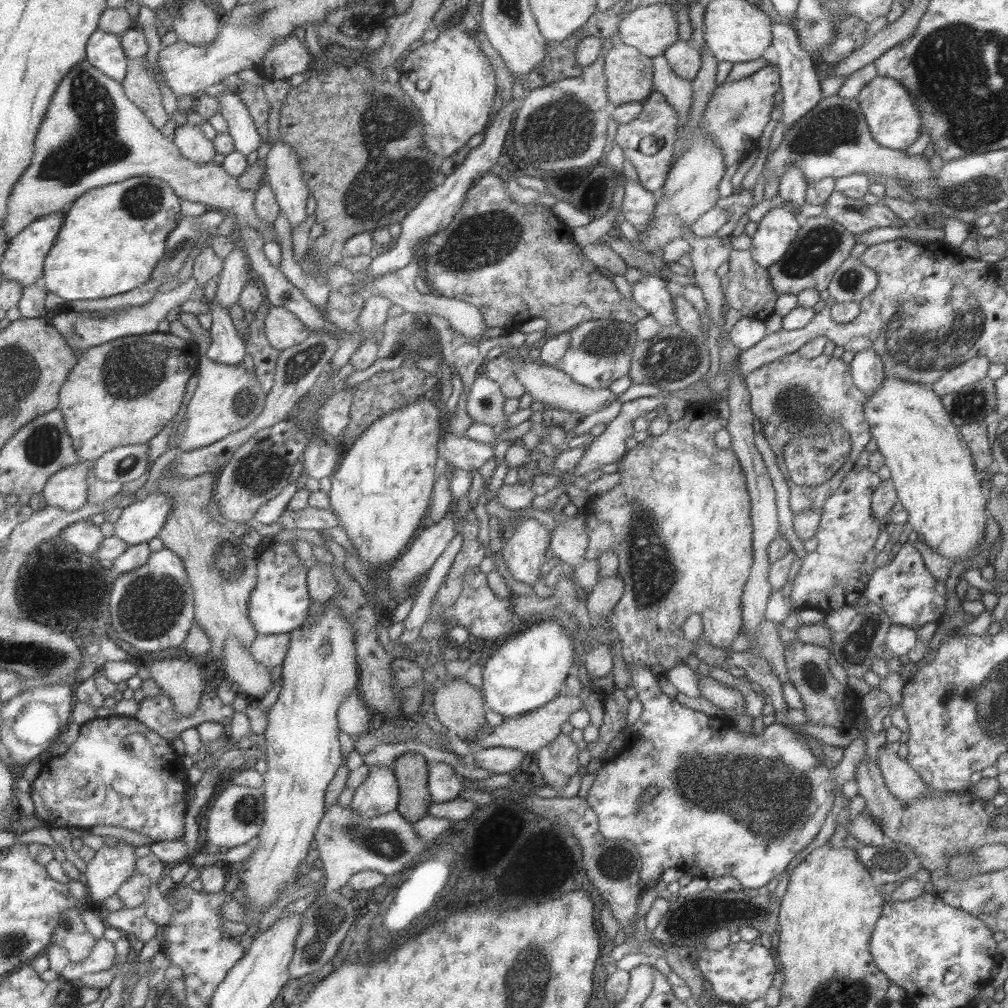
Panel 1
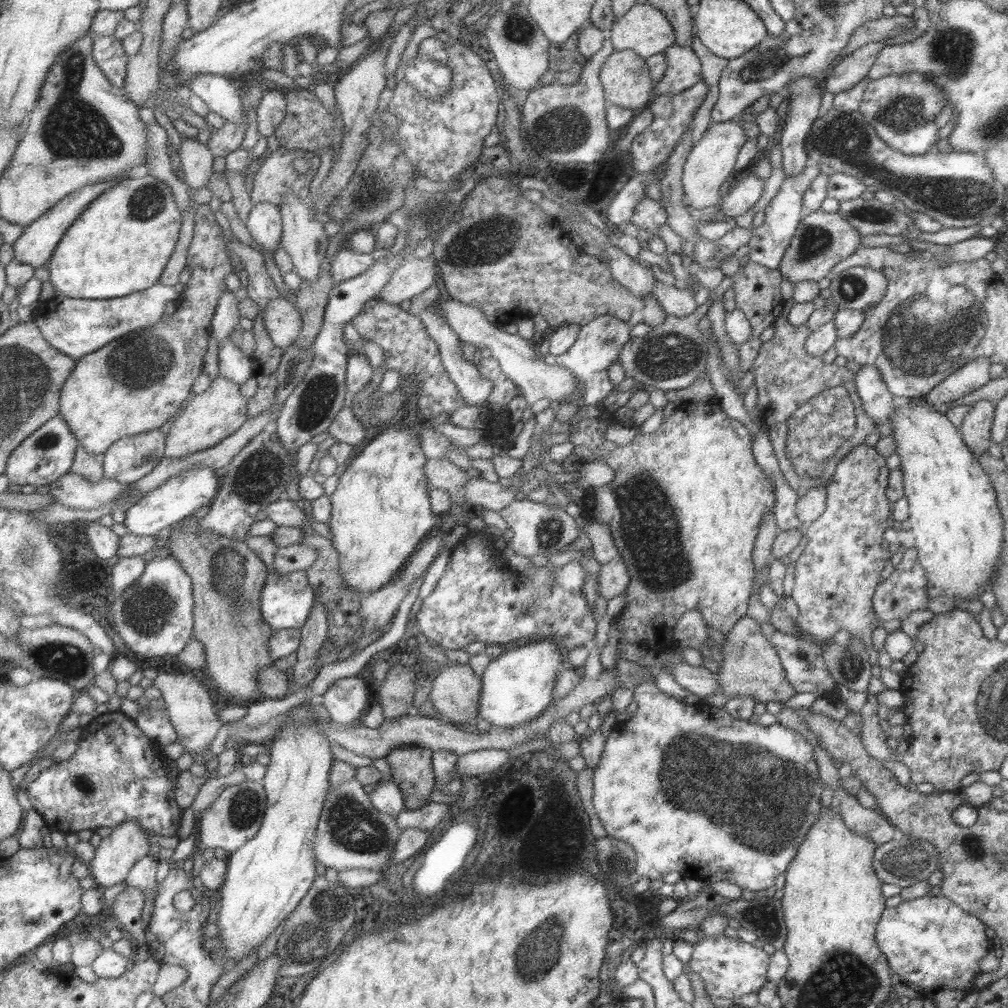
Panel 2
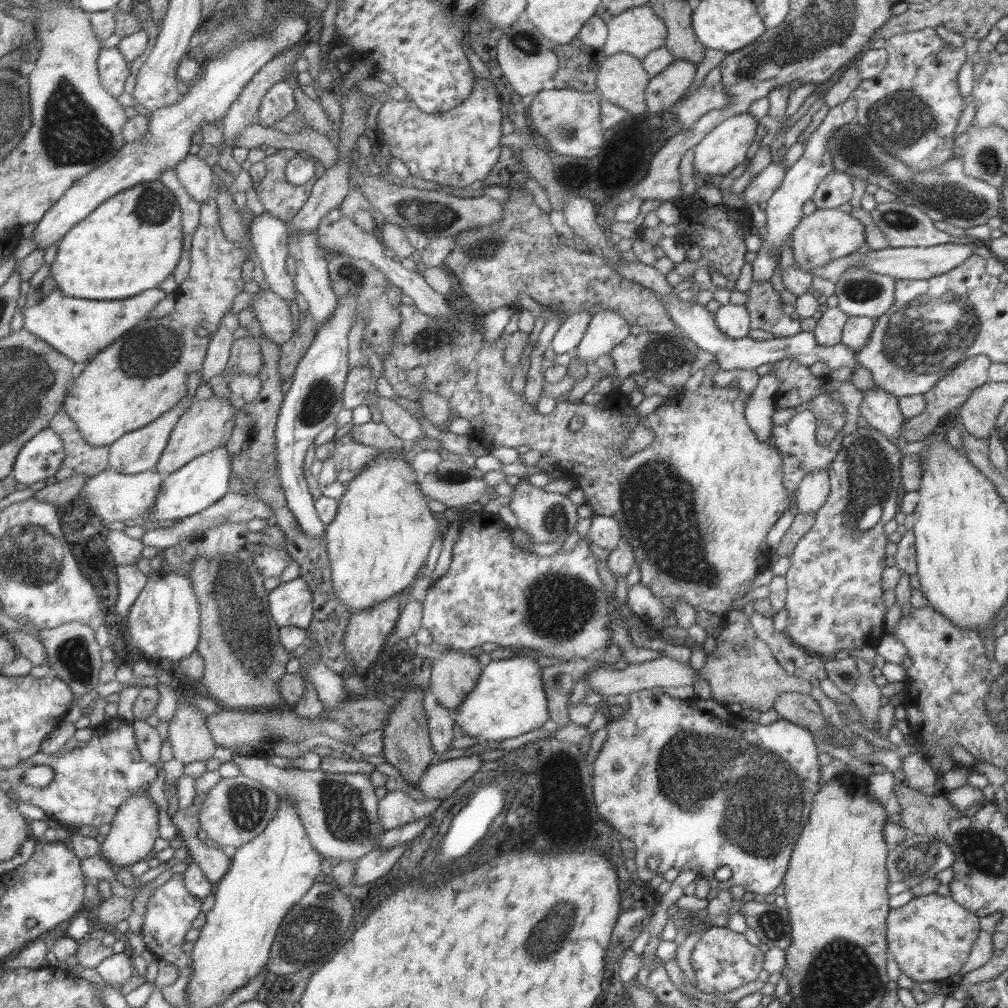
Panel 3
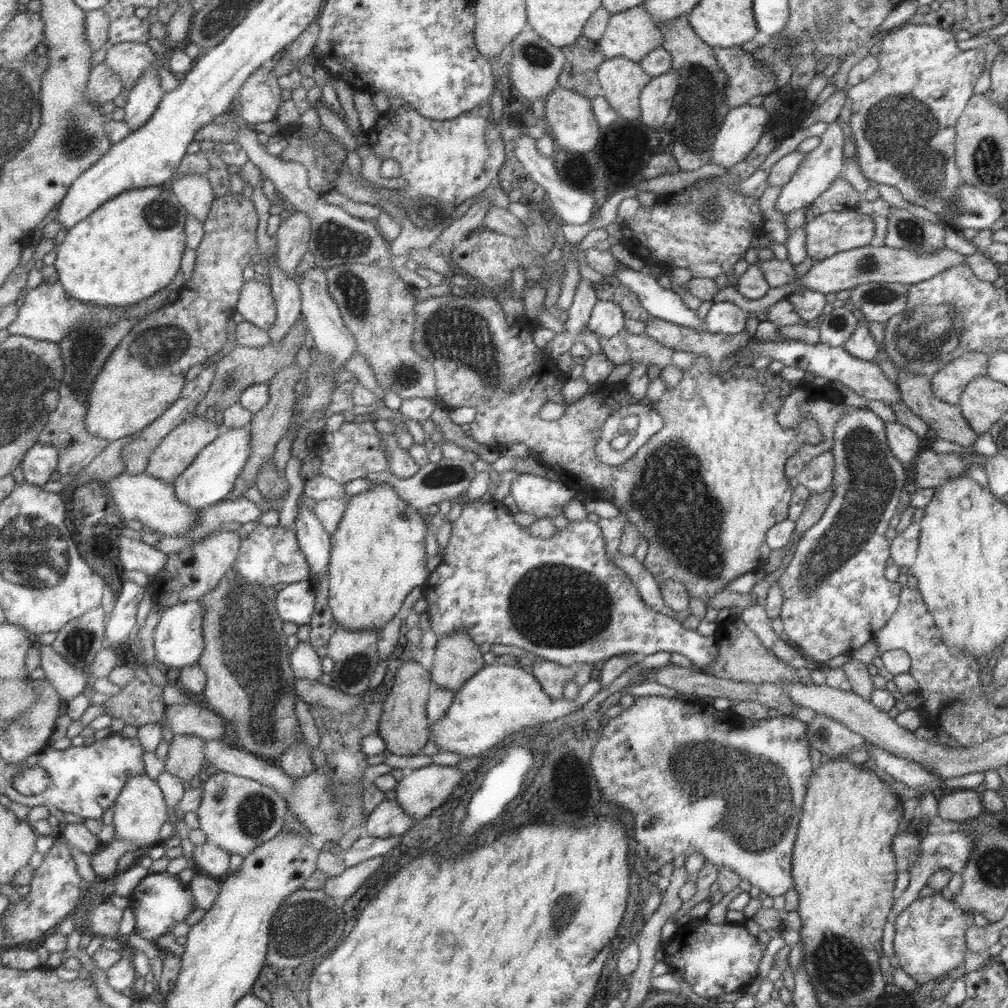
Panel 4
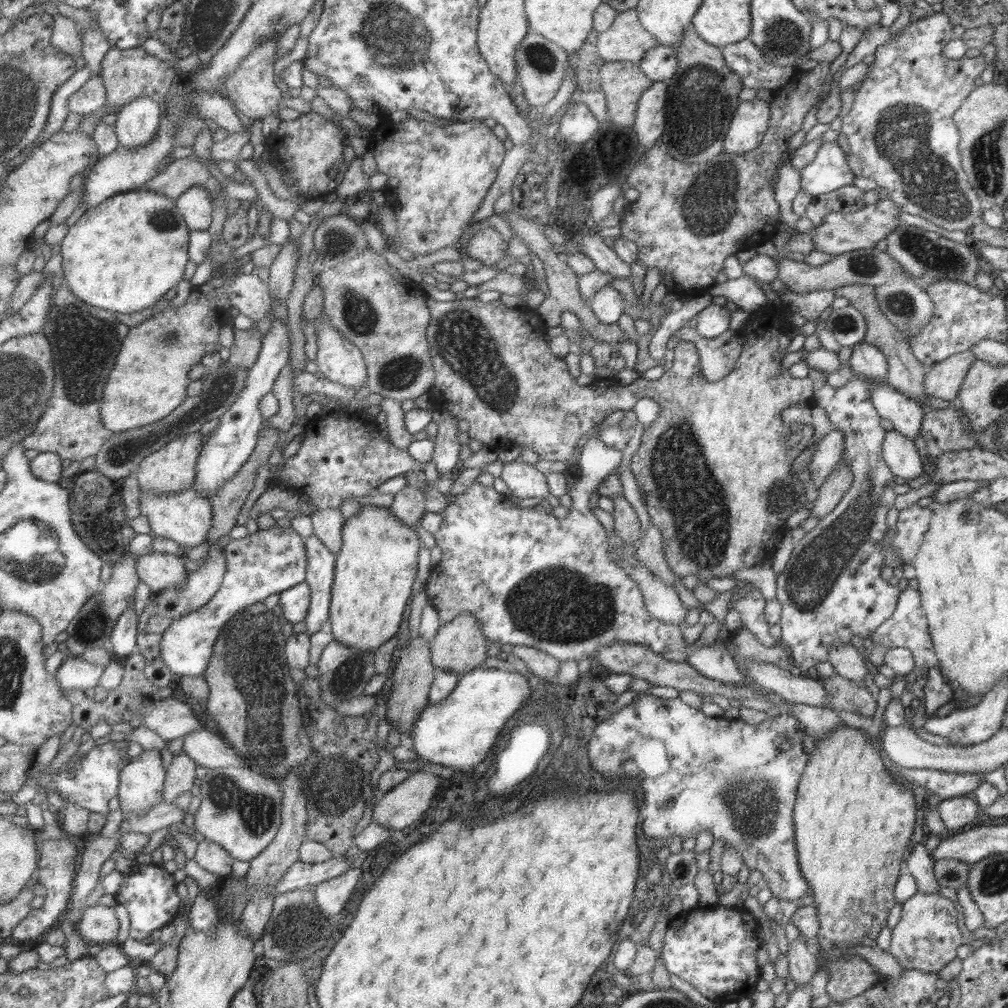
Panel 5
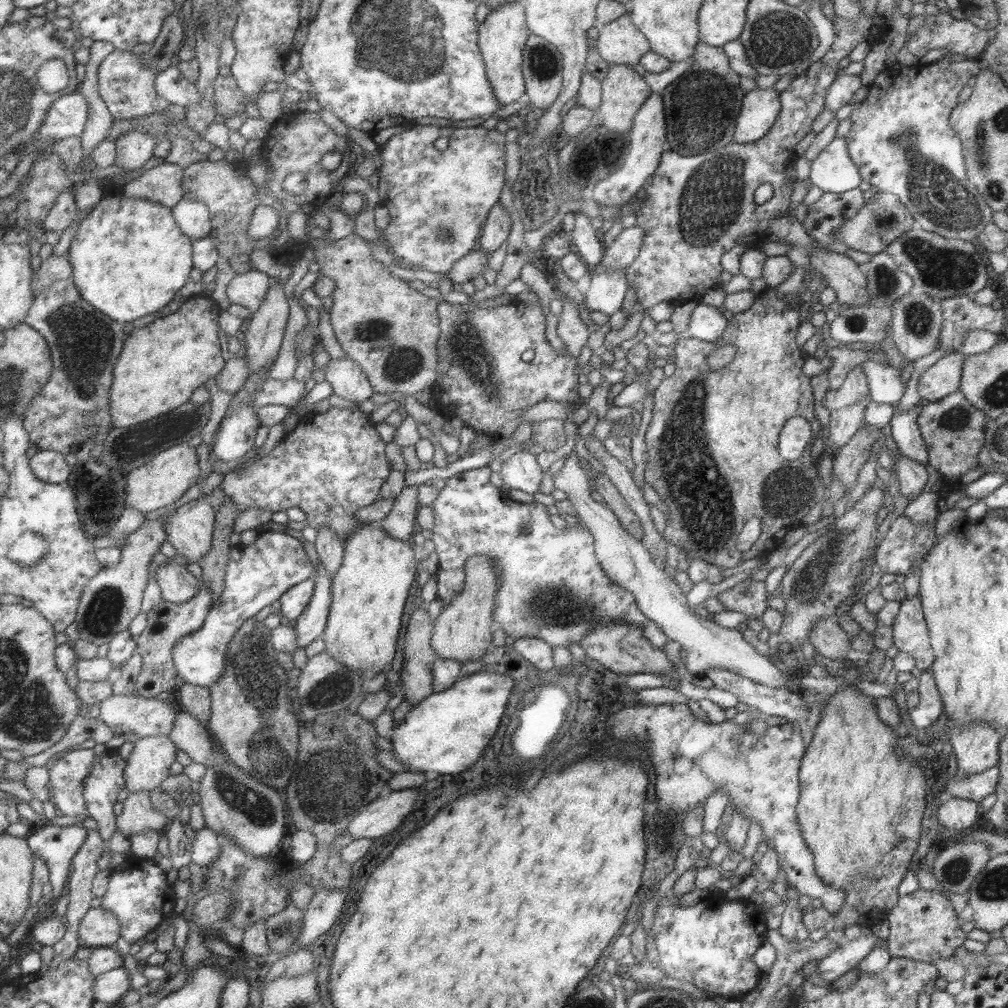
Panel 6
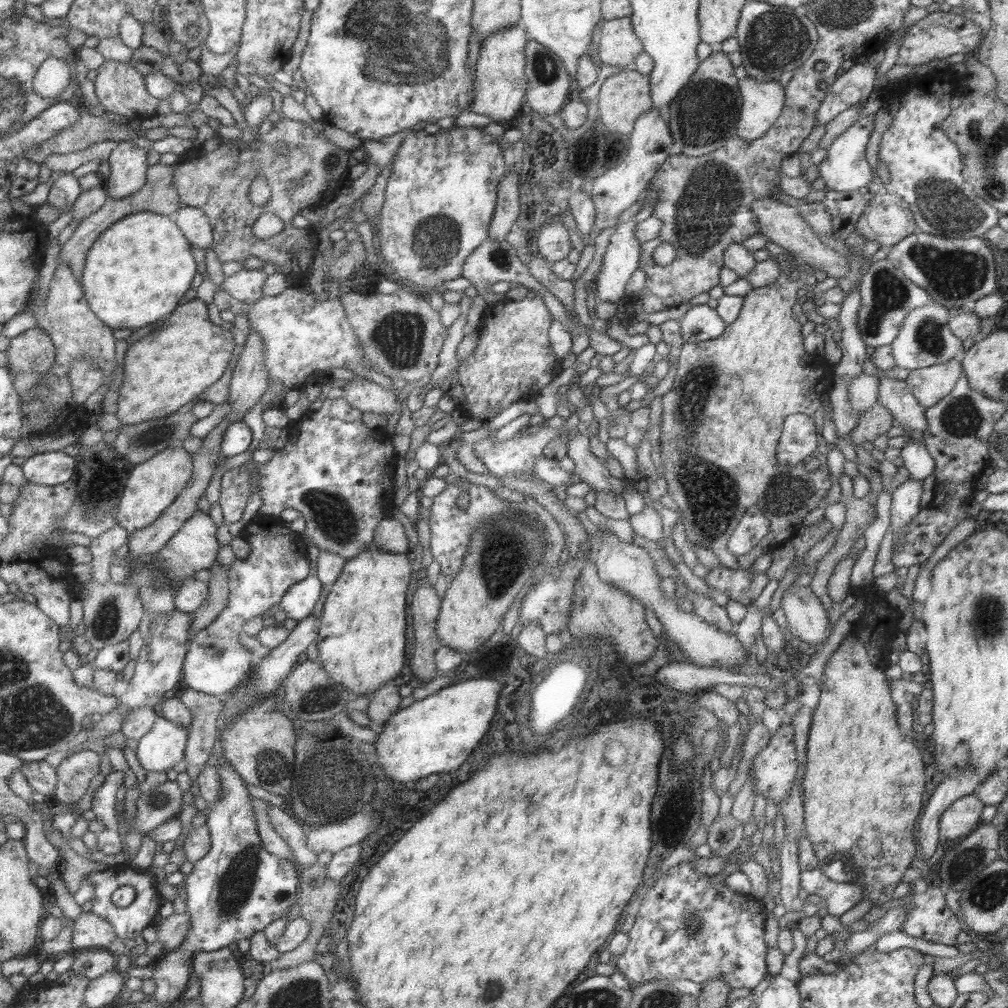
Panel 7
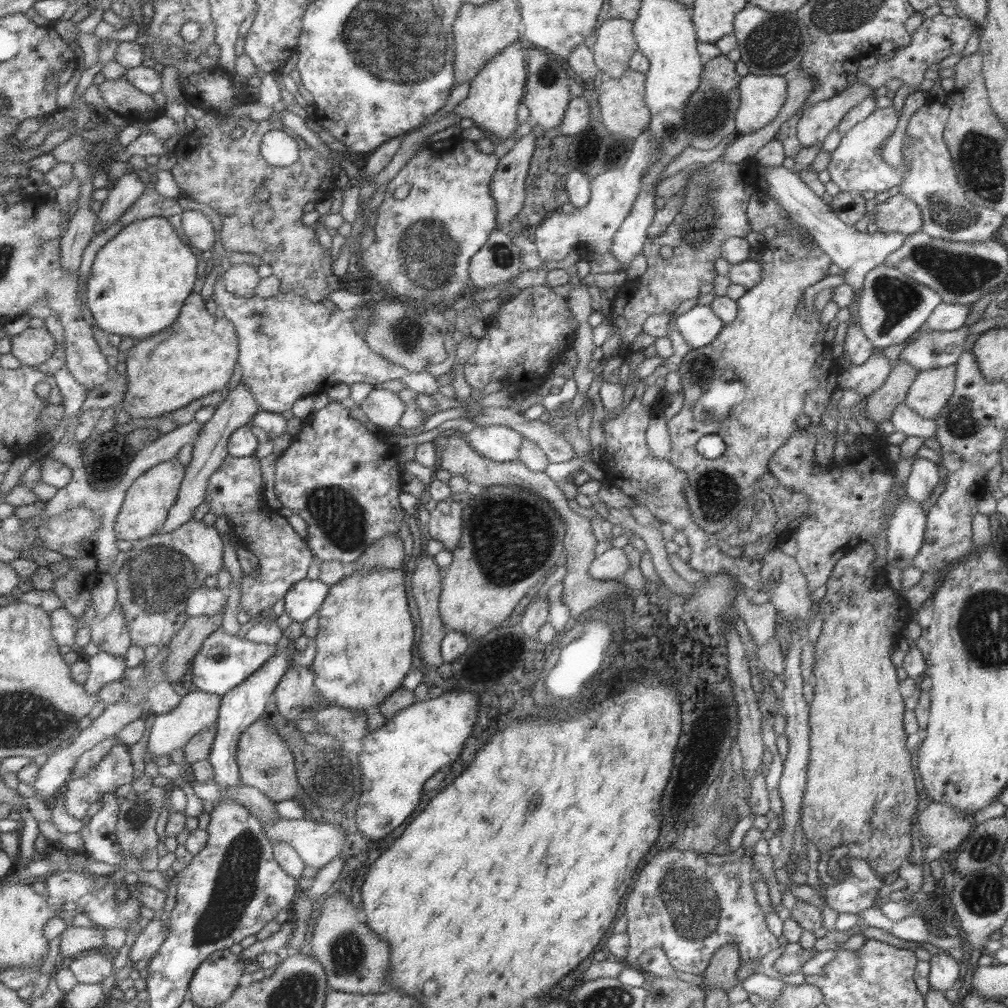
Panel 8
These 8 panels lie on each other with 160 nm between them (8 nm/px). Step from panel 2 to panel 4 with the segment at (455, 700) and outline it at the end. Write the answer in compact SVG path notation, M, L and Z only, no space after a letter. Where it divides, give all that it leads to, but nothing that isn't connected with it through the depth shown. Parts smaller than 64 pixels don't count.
M463 631L438 638L430 670L433 687L455 694L485 664L483 650Z

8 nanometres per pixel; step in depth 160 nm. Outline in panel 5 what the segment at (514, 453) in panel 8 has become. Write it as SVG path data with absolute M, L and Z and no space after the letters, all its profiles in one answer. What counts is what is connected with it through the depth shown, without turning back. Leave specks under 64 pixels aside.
M520 460L511 461L503 465L500 478L510 490L510 494L517 498L545 499L549 494L546 477L533 464Z

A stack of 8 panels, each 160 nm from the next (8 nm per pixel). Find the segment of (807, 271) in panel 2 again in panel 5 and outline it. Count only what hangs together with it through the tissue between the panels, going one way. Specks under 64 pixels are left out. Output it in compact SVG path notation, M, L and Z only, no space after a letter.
M879 198L876 204L864 205L855 212L831 212L823 216L823 222L811 230L812 248L817 252L838 255L845 251L854 251L862 248L875 247L875 244L893 232L900 221L898 220L899 209L888 198Z

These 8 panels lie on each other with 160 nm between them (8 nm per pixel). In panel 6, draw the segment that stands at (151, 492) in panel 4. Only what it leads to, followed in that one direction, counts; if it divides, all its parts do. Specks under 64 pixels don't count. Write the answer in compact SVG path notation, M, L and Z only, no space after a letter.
M208 498L190 500L166 517L166 520L168 520L165 523L167 541L175 548L177 554L186 557L187 563L199 563L212 550L216 531L216 511Z

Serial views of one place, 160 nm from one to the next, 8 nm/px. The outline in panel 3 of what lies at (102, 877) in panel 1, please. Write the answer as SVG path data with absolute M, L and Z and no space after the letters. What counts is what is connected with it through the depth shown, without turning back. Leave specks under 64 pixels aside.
M147 793L134 794L117 812L112 823L112 829L102 842L101 855L104 856L116 870L127 866L131 868L140 860L146 859L149 852L153 852L155 840L159 838L159 806Z

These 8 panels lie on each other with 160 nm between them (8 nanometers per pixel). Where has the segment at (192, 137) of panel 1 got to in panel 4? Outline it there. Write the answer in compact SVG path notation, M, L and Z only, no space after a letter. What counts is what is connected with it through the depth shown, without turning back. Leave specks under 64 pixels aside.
M189 173L175 177L171 189L188 211L188 216L195 216L201 222L208 220L217 198L208 175Z

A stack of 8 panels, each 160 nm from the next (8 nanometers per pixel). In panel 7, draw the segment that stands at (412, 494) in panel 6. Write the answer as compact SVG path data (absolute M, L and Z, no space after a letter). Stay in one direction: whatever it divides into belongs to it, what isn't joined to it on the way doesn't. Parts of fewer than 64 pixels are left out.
M391 515L383 517L377 523L371 544L378 549L394 553L410 553L411 549L401 522Z

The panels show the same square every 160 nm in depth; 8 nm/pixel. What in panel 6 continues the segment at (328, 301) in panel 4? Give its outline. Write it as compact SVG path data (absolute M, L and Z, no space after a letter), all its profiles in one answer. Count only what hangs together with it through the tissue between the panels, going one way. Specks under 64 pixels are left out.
M348 356L339 360L330 359L322 369L324 380L331 385L332 394L354 403L373 396L366 374Z

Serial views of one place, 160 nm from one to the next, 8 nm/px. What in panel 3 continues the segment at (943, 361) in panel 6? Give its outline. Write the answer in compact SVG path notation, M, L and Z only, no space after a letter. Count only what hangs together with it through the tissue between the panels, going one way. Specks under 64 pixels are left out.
M975 355L960 361L927 392L924 392L925 408L917 416L903 421L900 426L900 432L902 433L891 441L896 446L902 446L904 443L923 440L923 438L927 438L933 430L940 428L941 420L944 416L952 411L955 412L956 409L969 398L970 392L973 392L974 388L981 386L981 384L988 380L988 366L990 363L990 360L985 355Z

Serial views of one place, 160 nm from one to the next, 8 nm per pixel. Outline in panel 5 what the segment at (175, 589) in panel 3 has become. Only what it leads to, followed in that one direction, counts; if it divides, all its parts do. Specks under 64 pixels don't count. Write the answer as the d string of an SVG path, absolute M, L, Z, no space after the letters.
M275 524L267 529L257 529L256 533L231 540L225 547L225 553L228 571L220 591L200 610L175 619L165 631L162 656L180 678L205 676L217 639L233 616L247 607L255 607L269 594L287 591L307 578L307 552L303 550L301 536L292 527L283 528Z

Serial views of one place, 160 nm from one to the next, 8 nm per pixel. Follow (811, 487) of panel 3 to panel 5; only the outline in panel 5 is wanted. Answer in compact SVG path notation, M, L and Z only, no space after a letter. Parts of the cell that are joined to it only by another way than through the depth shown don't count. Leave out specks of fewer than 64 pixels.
M832 428L818 443L811 455L807 468L809 478L815 487L819 487L827 475L842 460L843 435L840 430Z

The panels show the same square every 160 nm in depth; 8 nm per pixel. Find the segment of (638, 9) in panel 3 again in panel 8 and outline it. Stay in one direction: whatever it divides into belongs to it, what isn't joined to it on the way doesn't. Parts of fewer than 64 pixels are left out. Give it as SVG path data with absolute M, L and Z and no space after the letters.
M606 19L597 29L597 33L593 33L590 48L598 70L605 72L605 77L620 79L628 69L630 56L638 50L632 35L632 22L625 19Z

